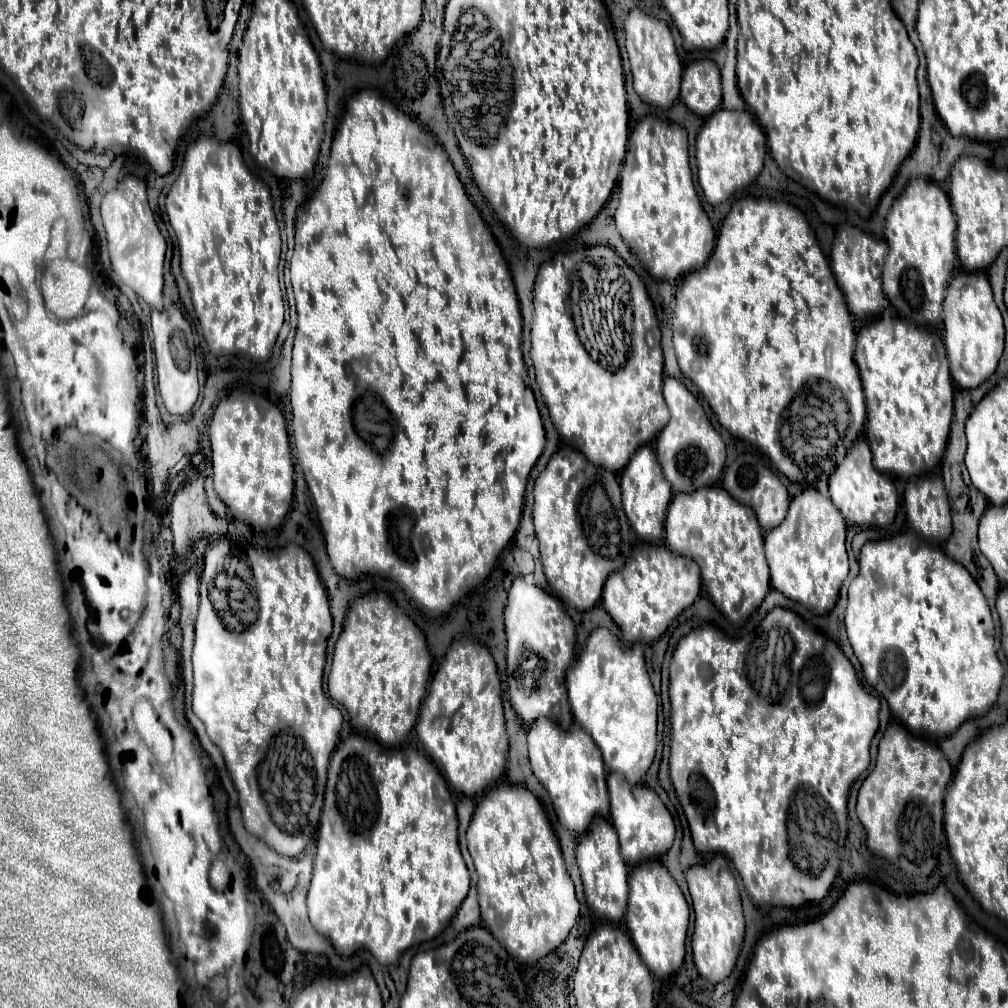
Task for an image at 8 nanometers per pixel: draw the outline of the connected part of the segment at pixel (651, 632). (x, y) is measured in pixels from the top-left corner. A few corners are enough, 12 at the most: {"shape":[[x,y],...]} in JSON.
{"shape":[[642,543],[604,585],[624,645],[700,595],[694,559]]}

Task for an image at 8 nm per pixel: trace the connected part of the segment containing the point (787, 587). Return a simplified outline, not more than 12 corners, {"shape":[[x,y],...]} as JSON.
{"shape":[[816,489],[764,535],[772,587],[820,615],[850,571]]}

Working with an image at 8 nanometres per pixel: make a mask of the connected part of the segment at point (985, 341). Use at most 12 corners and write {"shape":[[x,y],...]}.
{"shape":[[956,273],[944,299],[952,379],[976,389],[1004,353],[986,273]]}

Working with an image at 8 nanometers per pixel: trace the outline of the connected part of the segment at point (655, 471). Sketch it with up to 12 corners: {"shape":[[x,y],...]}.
{"shape":[[644,445],[620,477],[622,507],[644,541],[658,541],[672,489]]}

